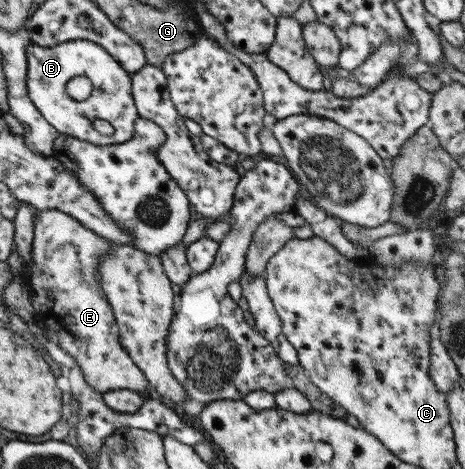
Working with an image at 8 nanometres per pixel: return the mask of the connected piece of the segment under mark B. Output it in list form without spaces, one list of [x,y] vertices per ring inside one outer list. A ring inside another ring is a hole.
[[[78,39],[66,41],[65,43],[55,45],[53,48],[41,48],[35,43],[29,43],[27,47],[28,72],[26,87],[28,97],[37,106],[43,118],[52,127],[55,127],[57,132],[91,142],[95,145],[120,144],[124,141],[129,141],[133,137],[134,124],[139,115],[132,95],[132,74],[123,69],[112,55],[103,49],[103,46],[89,40]],[[79,75],[89,77],[93,83],[93,92],[85,101],[70,99],[69,95],[65,92],[67,83],[73,77],[78,77]],[[96,119],[108,121],[115,128],[115,133],[112,135],[102,135],[95,131],[93,122]]]

